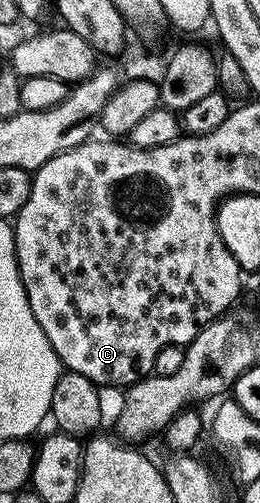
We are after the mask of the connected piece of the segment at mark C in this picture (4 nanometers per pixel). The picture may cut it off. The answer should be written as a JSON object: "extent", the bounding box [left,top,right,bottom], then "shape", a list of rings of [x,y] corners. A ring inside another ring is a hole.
{"extent":[16,139,244,387],"shape":[[[91,139],[86,144],[52,159],[46,166],[33,174],[31,198],[28,199],[27,205],[23,207],[16,221],[18,270],[22,272],[22,282],[30,300],[32,315],[36,315],[36,323],[40,323],[44,335],[48,335],[48,343],[52,343],[58,361],[61,364],[66,364],[65,368],[69,372],[79,373],[92,379],[92,383],[96,386],[123,385],[123,387],[129,387],[137,385],[139,381],[147,380],[154,373],[156,359],[160,355],[160,351],[173,345],[190,346],[211,323],[218,320],[219,317],[227,316],[233,310],[230,308],[237,303],[238,296],[242,293],[244,270],[240,267],[240,263],[236,263],[232,251],[228,251],[218,230],[218,207],[227,198],[224,191],[228,191],[228,185],[226,185],[226,179],[222,179],[226,175],[218,175],[214,163],[212,161],[208,163],[208,159],[202,155],[197,145],[190,143],[188,145],[186,140],[179,139],[159,149],[136,149],[129,143],[119,143],[114,139],[102,140],[106,141]],[[136,175],[156,177],[158,181],[162,181],[164,187],[158,187],[160,197],[150,199],[150,203],[144,207],[144,209],[148,209],[146,219],[134,217],[134,215],[142,215],[142,211],[136,211],[136,209],[142,209],[142,205],[134,207],[135,203],[128,203],[130,209],[128,209],[128,213],[124,213],[124,221],[122,221],[120,219],[122,215],[114,213],[114,201],[112,201],[110,191],[112,191],[114,183],[118,183],[126,177],[136,177]]]}

